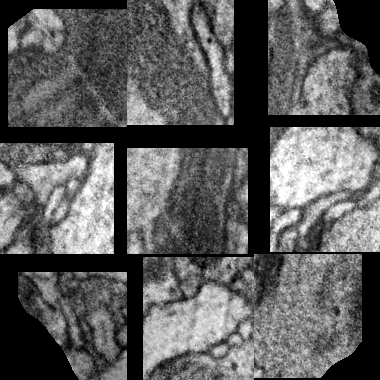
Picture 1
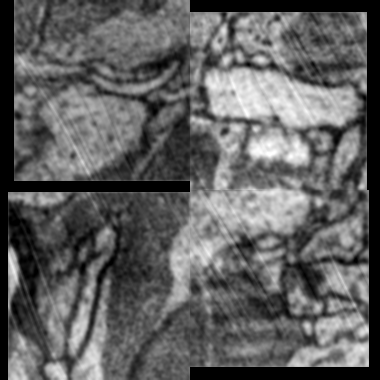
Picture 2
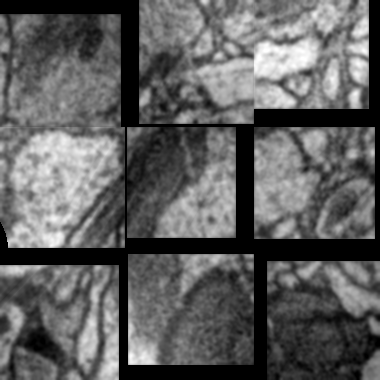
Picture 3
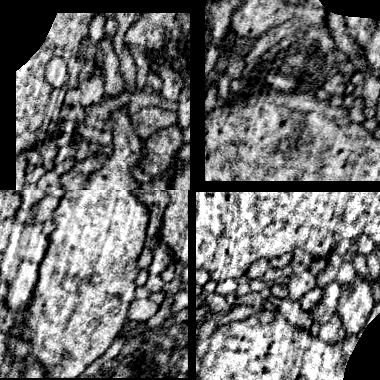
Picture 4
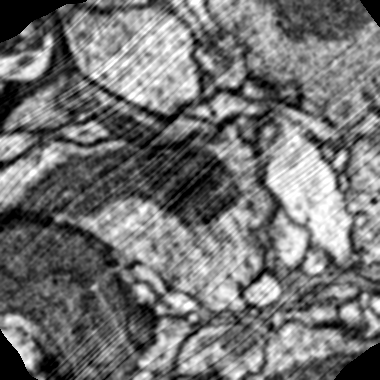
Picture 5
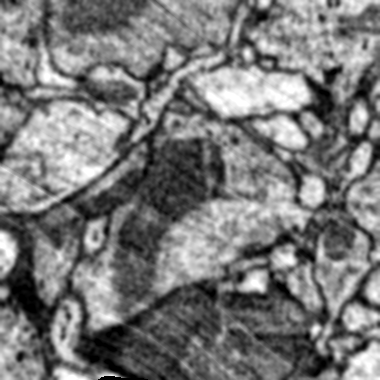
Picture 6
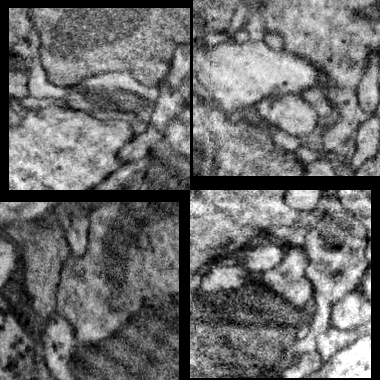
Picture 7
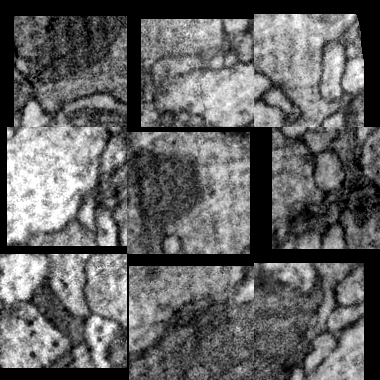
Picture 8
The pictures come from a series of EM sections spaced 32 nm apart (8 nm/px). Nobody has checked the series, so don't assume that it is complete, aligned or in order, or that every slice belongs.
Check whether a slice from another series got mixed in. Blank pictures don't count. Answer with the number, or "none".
4

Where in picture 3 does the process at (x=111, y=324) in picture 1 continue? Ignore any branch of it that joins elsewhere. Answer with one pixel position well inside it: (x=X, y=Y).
(x=332, y=78)

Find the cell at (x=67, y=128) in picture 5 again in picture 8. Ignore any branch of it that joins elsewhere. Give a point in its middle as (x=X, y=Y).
(x=107, y=231)

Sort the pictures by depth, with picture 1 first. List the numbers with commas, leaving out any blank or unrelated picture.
1, 2, 3, 5, 6, 7, 8

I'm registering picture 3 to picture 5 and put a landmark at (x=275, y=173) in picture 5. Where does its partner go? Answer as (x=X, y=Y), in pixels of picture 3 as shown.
(x=218, y=98)

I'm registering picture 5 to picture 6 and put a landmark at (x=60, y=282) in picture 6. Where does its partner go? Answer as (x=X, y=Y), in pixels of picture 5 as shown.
(x=31, y=124)

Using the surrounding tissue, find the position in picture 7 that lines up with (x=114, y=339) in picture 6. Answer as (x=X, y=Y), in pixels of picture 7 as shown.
(x=94, y=362)

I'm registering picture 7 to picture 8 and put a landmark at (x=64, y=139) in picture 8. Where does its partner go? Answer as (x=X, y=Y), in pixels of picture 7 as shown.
(x=76, y=132)

